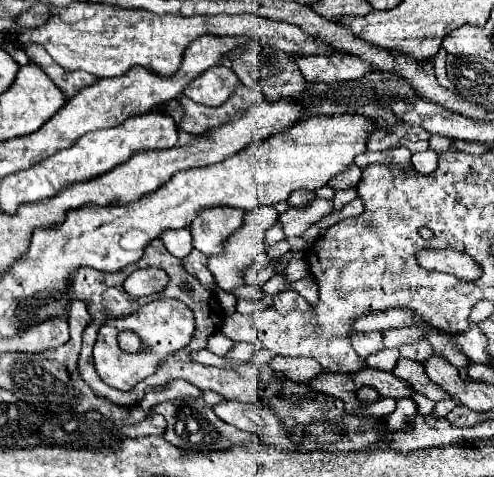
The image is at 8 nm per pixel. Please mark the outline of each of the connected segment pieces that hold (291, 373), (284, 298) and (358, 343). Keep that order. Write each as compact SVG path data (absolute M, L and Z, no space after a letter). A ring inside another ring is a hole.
M288 358L284 360L282 372L294 382L306 382L318 372L322 372L322 368L318 368L318 362L310 358Z
M288 288L288 290L284 290L284 292L280 292L280 294L274 296L274 310L278 310L280 314L294 312L294 310L298 310L298 312L310 312L310 308L312 306L296 290L292 290L292 288Z
M354 332L354 334L350 334L350 340L352 340L352 348L358 352L360 358L376 354L378 350L384 348L380 332L366 332L366 334Z

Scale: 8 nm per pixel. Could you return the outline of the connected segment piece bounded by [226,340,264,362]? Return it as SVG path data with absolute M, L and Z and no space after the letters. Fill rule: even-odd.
M256 340L256 342L238 342L238 344L234 344L234 348L228 352L228 356L226 356L226 358L248 362L248 360L252 360L252 356L254 356L254 352L256 352L256 350L263 348L264 344L262 344L260 340Z

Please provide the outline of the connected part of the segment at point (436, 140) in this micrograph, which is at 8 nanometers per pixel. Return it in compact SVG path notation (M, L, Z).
M430 136L430 148L436 150L438 154L442 154L452 148L452 140L446 136Z

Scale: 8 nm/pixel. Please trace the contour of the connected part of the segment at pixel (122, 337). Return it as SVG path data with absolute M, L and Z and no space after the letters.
M121 332L118 336L118 344L125 352L138 352L140 345L145 344L132 332Z

